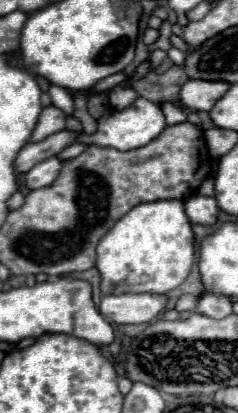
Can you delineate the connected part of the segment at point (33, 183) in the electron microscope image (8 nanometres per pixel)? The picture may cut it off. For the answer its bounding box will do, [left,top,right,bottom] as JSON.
[26,158,60,190]

